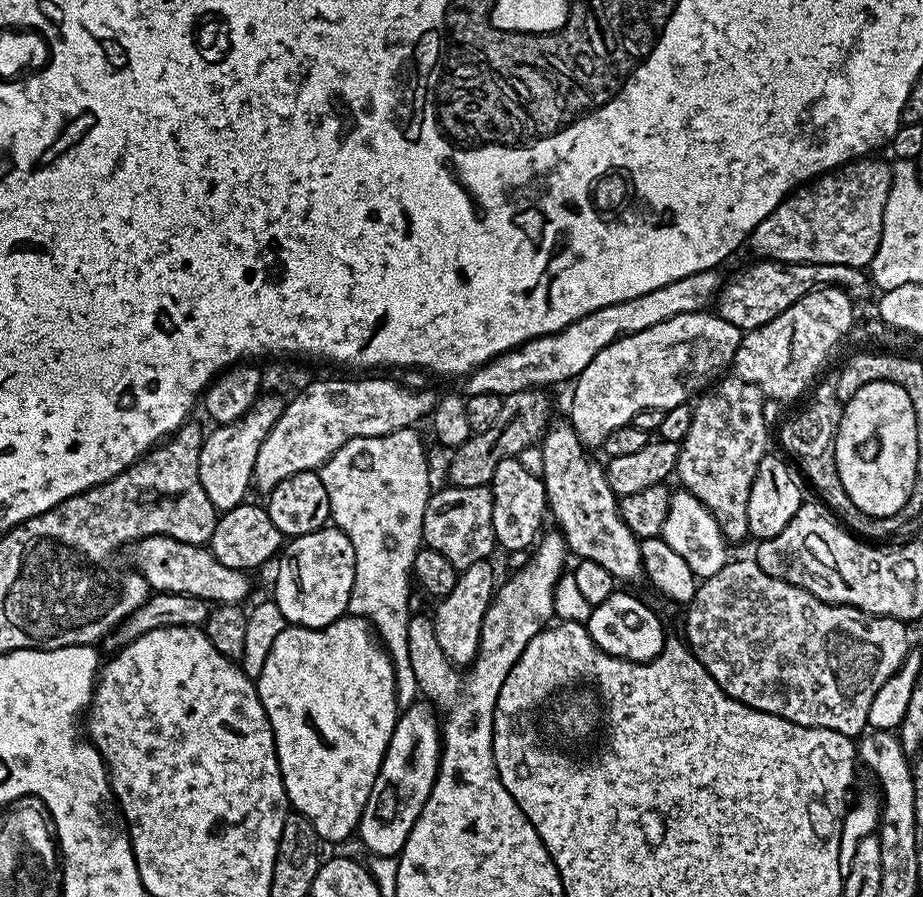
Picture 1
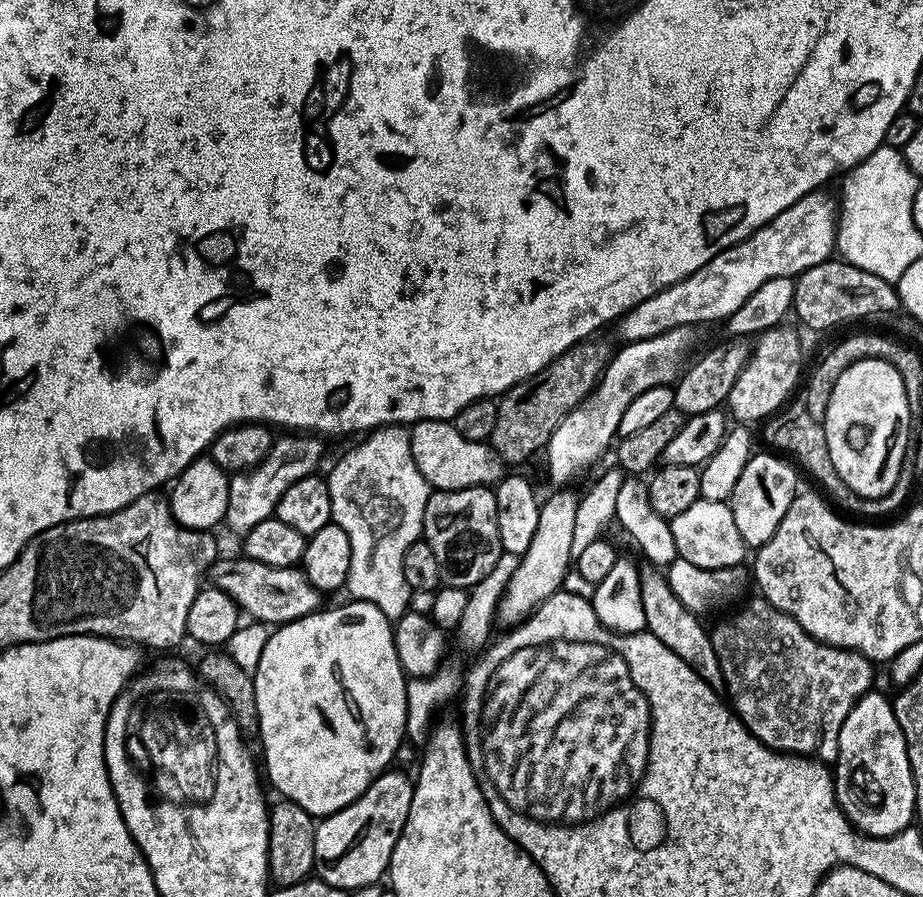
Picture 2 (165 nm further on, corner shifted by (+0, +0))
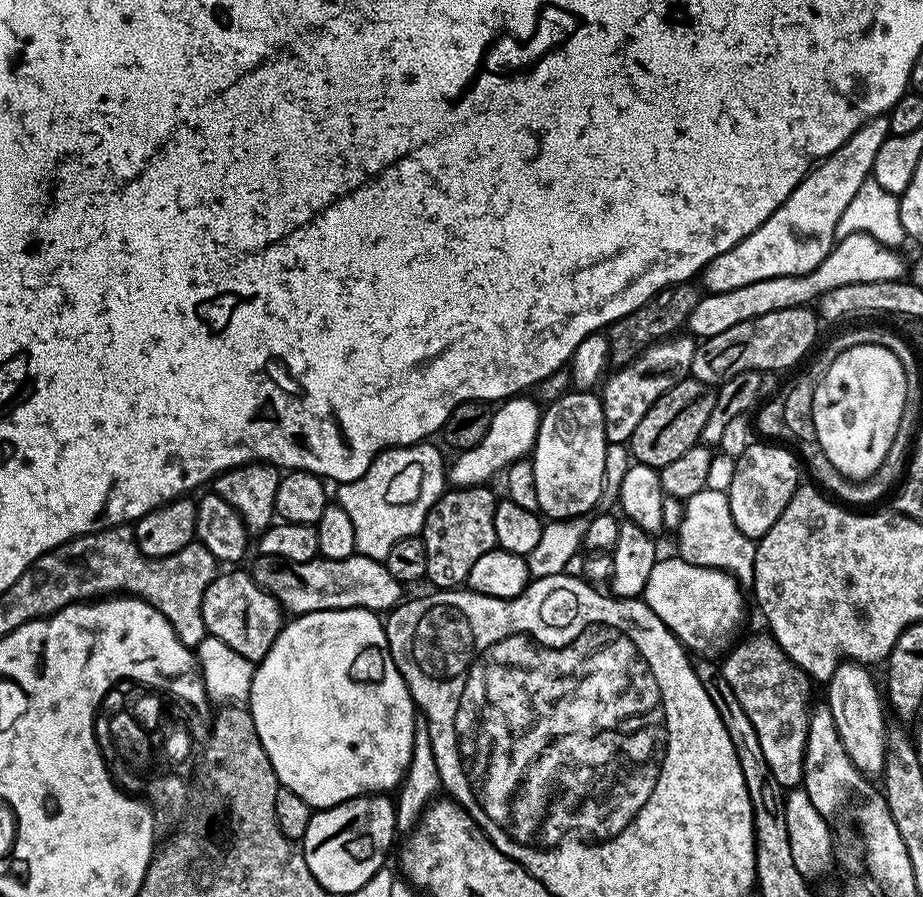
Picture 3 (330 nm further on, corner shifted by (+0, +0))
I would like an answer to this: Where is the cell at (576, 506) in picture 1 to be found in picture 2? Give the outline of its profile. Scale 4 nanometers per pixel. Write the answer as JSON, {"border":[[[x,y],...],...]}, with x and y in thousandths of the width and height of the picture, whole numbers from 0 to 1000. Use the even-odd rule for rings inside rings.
{"border":[[[701,627],[692,630],[693,652],[696,653],[696,680],[700,685],[701,708],[713,711],[724,727],[735,729],[758,758],[765,759],[769,766],[777,769],[784,767],[784,753],[778,738],[778,729],[774,729],[774,720],[768,701],[755,683],[743,680],[739,671],[735,671],[735,662],[726,658],[723,641],[712,630]]]}

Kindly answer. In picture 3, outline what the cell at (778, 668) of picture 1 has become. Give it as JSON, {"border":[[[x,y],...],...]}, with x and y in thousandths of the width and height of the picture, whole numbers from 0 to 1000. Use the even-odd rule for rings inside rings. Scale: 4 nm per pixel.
{"border":[[[835,707],[815,709],[811,713],[803,712],[783,732],[782,753],[784,758],[795,769],[800,783],[804,783],[804,792],[808,792],[808,800],[817,805],[817,814],[821,818],[821,828],[826,831],[826,841],[830,841],[830,854],[834,854],[834,863],[844,872],[846,878],[857,881],[871,868],[871,833],[875,822],[875,785],[876,755],[872,754],[843,720]]]}

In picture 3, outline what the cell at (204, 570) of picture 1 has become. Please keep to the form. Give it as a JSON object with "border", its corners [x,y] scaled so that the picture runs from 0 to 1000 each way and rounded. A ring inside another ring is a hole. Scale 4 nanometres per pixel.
{"border":[[[389,618],[369,624],[343,622],[332,627],[308,624],[304,620],[278,619],[276,623],[271,630],[275,649],[280,649],[284,658],[291,660],[312,685],[376,678],[394,678],[399,682],[416,685],[431,669],[431,652],[427,640],[423,640],[413,625],[402,624]]]}

